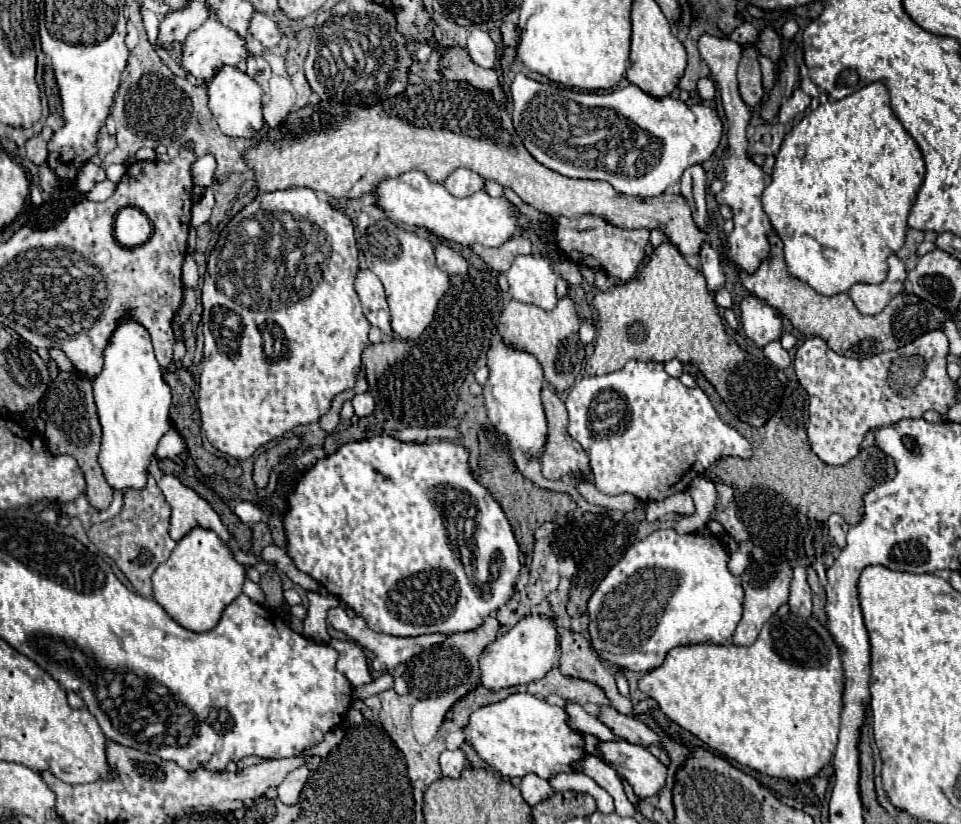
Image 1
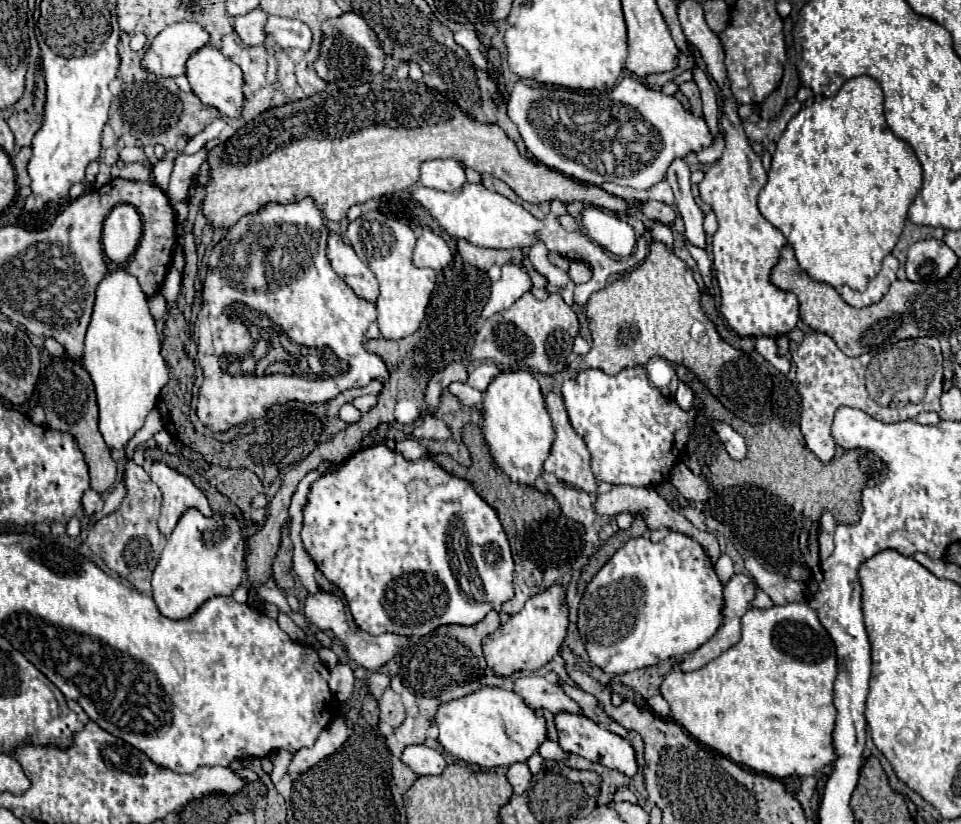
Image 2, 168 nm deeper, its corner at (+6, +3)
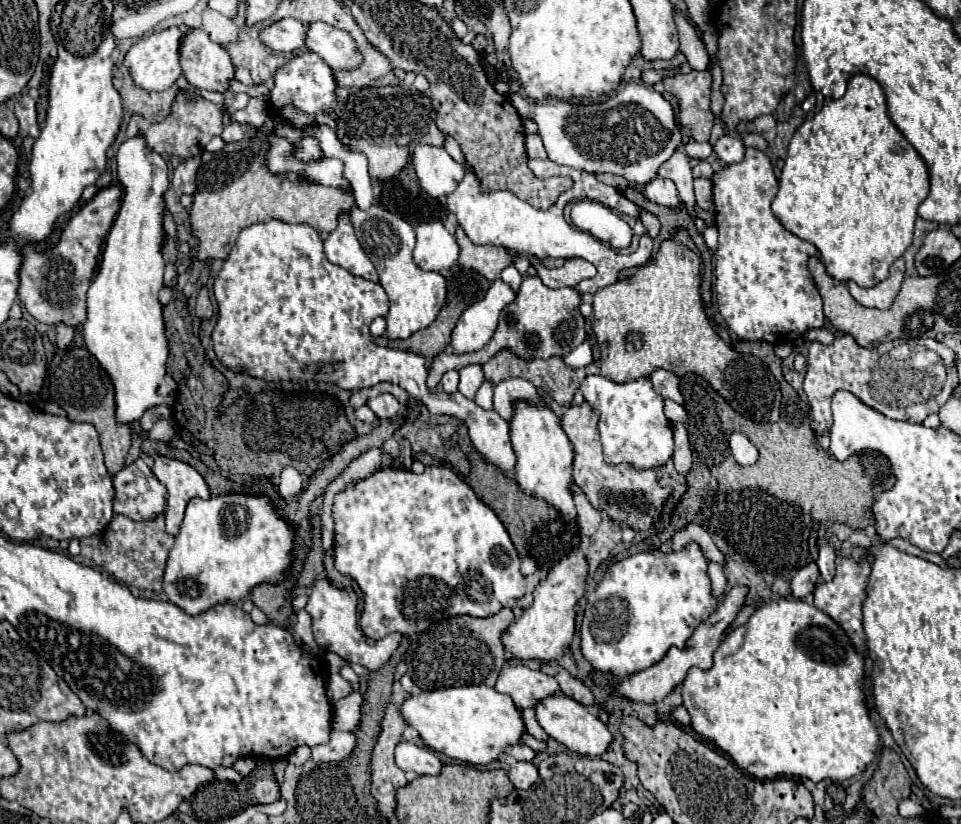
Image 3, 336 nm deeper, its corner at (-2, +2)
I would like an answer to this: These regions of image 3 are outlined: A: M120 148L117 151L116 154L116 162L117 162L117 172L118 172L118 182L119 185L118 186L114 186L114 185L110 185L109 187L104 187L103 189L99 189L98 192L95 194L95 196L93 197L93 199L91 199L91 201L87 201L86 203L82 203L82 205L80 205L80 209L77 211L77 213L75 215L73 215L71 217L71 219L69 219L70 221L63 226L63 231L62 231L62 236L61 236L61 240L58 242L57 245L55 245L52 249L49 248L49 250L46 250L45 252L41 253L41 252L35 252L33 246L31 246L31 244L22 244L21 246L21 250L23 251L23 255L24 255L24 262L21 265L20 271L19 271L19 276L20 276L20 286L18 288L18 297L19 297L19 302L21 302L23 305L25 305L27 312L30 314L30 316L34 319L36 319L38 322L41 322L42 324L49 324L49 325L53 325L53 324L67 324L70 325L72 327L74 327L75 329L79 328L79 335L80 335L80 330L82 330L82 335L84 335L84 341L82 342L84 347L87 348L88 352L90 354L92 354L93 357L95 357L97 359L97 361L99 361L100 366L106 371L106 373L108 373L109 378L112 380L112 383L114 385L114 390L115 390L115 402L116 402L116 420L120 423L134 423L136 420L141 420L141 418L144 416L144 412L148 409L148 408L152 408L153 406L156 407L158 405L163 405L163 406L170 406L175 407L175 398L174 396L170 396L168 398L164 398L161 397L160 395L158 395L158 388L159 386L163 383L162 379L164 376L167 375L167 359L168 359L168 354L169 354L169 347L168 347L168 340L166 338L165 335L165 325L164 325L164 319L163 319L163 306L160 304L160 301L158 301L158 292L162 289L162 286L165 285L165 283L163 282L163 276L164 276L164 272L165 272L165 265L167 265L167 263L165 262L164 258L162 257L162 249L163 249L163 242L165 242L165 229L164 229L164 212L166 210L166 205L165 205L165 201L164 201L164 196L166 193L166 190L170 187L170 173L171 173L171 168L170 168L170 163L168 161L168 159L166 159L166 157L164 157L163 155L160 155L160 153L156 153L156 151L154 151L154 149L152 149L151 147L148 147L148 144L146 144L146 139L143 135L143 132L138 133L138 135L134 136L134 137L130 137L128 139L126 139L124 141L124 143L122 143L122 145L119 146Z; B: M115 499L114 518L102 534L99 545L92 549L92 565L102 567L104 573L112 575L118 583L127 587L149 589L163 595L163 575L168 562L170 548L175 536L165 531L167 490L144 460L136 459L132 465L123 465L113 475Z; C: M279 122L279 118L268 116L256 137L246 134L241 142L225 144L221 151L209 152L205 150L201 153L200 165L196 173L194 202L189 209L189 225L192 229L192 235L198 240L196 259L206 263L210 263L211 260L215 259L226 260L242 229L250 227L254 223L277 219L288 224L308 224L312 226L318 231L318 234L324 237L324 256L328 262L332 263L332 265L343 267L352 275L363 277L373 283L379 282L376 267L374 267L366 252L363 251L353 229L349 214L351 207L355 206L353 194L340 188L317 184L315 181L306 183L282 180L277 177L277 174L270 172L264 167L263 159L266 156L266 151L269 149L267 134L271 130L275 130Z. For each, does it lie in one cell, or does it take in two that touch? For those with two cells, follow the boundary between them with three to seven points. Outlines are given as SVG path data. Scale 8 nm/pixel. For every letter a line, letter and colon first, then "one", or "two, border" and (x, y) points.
A: two, border (120, 185), (119, 209), (104, 238), (96, 269), (87, 287), (85, 318), (79, 328)
B: two, border (114, 514), (123, 514), (139, 521), (152, 519), (161, 513), (163, 515)
C: two, border (348, 212), (342, 212), (337, 217), (335, 227), (323, 236)

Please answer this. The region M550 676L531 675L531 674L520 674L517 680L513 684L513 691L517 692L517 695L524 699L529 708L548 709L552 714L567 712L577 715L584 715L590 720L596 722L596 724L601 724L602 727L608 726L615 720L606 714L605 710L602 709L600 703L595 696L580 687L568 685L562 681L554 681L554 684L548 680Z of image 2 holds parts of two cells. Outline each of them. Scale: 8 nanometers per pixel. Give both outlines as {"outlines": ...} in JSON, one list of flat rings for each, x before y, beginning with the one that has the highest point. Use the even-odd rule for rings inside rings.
{"outlines":[[[520,674,512,689,524,699,529,708,535,708,536,711,548,709,554,715,560,712,582,715,580,705,568,697,558,681,552,684,549,678,539,674]],[[558,681,558,683,568,697,580,705,582,715,596,722,596,724,601,724,602,727,608,726,615,721,606,714,595,696,592,696,592,694,588,692,584,692,584,690,577,687,577,685,571,686,562,681]]]}

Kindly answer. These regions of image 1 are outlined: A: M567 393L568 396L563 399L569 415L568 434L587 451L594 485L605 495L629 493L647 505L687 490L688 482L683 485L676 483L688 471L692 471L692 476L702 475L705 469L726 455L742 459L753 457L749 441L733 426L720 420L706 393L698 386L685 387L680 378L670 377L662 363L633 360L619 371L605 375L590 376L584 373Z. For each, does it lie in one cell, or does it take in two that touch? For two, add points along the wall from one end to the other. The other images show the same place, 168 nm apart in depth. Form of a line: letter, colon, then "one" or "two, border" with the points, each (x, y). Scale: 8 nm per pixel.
A: one

